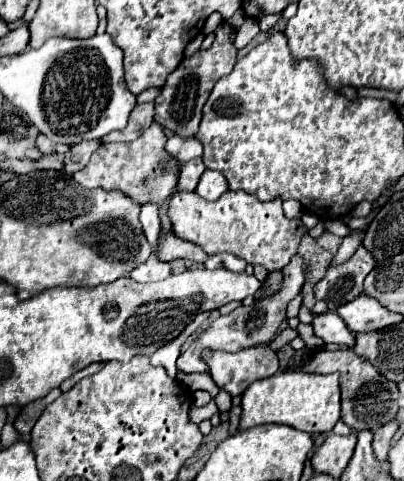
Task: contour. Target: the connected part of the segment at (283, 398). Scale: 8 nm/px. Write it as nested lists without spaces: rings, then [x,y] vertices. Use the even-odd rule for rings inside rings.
[[[285,370],[263,380],[255,380],[243,394],[241,428],[259,424],[287,424],[309,434],[331,432],[339,422],[341,382],[339,372],[333,374],[307,374],[301,370]]]

